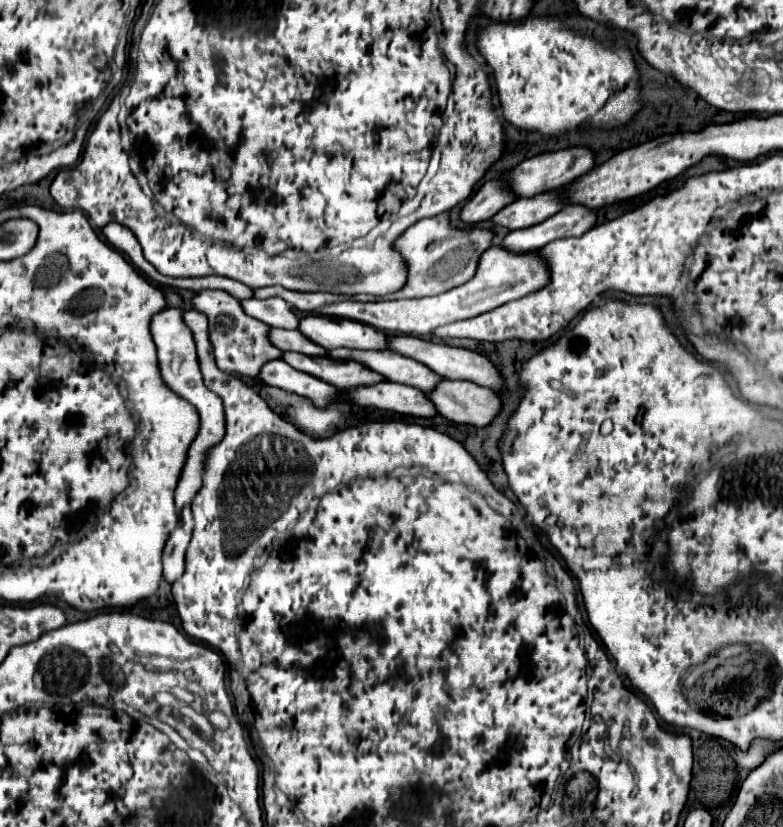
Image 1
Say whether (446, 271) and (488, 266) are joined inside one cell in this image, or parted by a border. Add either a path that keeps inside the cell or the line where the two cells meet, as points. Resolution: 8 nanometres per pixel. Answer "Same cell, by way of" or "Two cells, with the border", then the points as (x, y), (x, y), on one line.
Two cells, with the border (383, 301), (425, 298), (447, 292), (456, 286), (461, 286), (464, 282), (474, 277), (480, 256), (491, 247)

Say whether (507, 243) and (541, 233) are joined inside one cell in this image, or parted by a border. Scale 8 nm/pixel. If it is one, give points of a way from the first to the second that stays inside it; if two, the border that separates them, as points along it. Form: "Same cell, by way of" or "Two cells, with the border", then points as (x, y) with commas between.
Same cell, by way of (524, 241)

